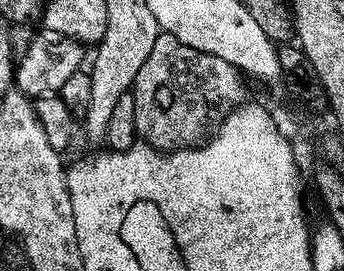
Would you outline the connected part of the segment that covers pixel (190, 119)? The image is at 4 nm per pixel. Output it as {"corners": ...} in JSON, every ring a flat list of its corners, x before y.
{"corners":[[161,33,157,41,153,41,153,49,132,83,135,132,146,146,158,147,160,151,194,147,204,138,203,123,209,122,210,119,218,120,224,113,240,106,246,100,243,98,247,95,247,87,243,82,243,72,238,67,229,65,229,61,221,61,221,57,213,57,213,53,201,53,177,41,177,37]]}

